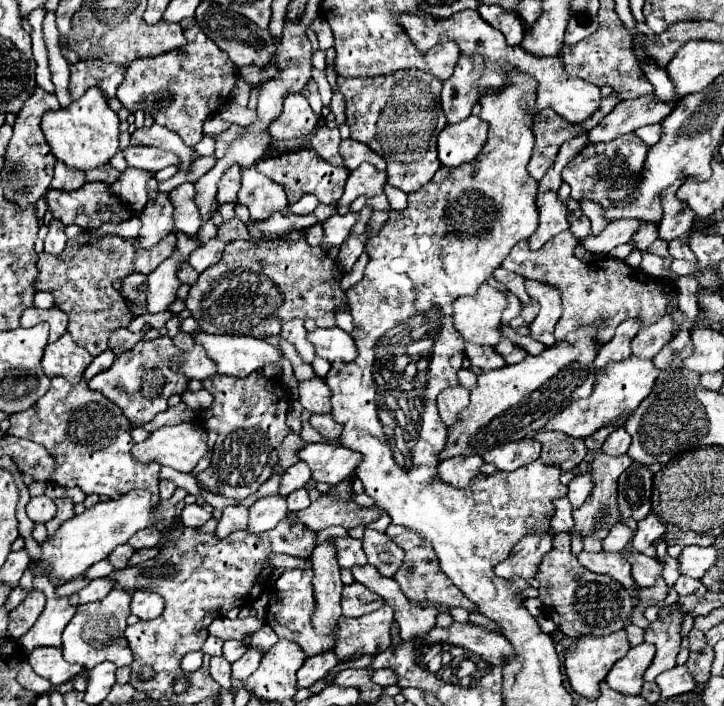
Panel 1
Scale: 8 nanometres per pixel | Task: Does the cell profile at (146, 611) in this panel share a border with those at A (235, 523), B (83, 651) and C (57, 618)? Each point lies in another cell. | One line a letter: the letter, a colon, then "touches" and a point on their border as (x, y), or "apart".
A: apart
B: touches (129, 603)
C: apart

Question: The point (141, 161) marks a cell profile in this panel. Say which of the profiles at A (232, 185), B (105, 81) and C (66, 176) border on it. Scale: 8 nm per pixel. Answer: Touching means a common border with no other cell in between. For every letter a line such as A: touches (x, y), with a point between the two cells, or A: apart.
A: apart
B: apart
C: apart

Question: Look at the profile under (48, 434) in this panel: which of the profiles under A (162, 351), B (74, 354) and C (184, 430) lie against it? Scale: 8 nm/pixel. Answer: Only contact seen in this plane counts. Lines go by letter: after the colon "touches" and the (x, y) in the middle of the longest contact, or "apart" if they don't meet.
A: touches (110, 401)
B: touches (67, 379)
C: touches (142, 462)

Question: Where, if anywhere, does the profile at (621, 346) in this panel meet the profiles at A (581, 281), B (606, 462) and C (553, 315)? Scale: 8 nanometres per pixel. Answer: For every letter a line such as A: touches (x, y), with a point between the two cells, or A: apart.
A: touches (620, 324)
B: apart
C: apart

